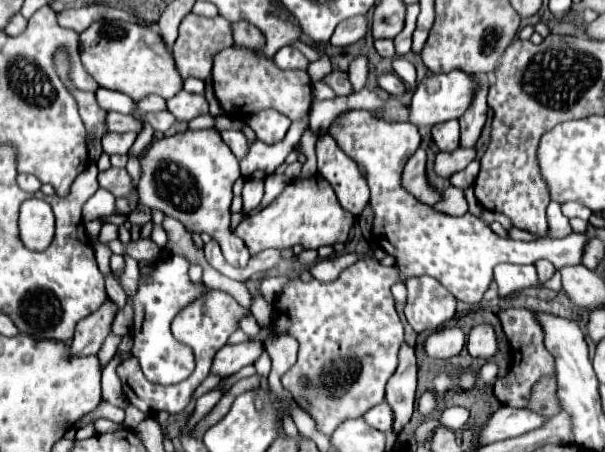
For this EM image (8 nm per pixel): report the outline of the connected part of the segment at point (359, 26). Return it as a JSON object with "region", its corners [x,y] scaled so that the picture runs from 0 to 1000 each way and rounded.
{"region":[[[585,35],[585,40],[575,40],[575,44],[565,44],[549,84],[545,84],[545,97],[549,102],[579,102],[585,93],[592,93],[595,84],[602,84],[602,75],[608,71],[608,40],[605,35]]]}

